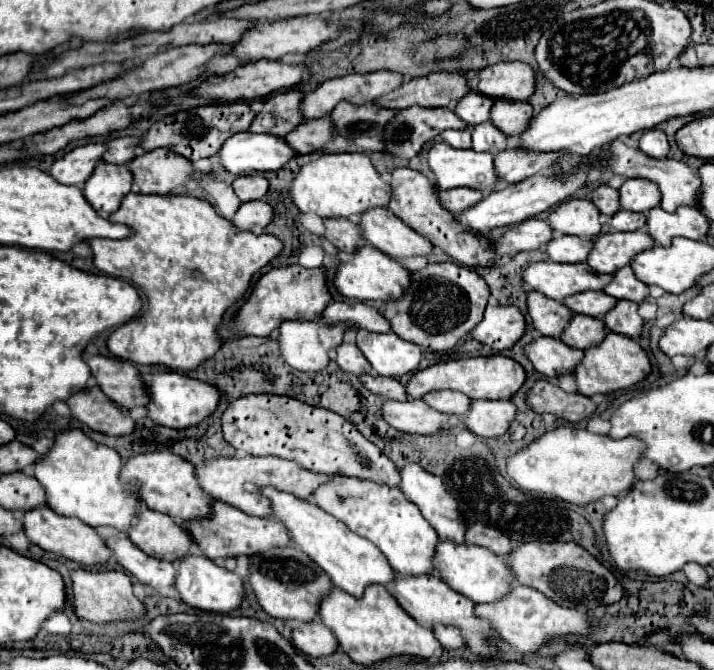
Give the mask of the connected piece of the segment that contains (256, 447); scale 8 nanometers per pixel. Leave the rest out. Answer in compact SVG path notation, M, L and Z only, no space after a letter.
M251 393L229 403L221 417L225 441L241 453L253 457L279 457L295 461L299 467L325 475L349 475L371 479L389 487L399 485L397 467L383 455L383 451L365 439L357 427L345 417L323 407L307 405L299 399L269 393Z

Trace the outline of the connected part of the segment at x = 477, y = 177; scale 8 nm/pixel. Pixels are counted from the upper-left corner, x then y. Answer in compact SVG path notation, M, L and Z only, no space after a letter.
M435 141L429 149L429 167L433 171L433 185L437 189L485 189L497 183L493 171L493 157L489 153L475 153L471 149L455 149L443 141Z

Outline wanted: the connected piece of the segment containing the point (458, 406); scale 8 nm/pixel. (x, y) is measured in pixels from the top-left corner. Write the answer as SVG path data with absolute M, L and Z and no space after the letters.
M431 391L423 397L423 401L439 413L447 415L463 415L469 409L471 399L457 391Z

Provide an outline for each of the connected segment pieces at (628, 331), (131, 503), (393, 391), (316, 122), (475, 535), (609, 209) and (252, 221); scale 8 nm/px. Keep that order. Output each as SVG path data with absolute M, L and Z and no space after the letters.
M617 301L615 307L605 315L605 327L613 333L621 333L633 339L639 339L641 335L641 327L643 327L643 319L637 313L637 303L633 301Z
M67 429L59 431L53 447L33 463L33 477L43 485L47 505L55 513L63 517L77 517L91 527L111 525L119 531L127 531L135 523L139 499L135 499L133 491L125 491L121 487L121 465L123 459L117 455L117 451L97 445L81 429Z
M361 375L359 381L375 395L383 395L387 399L397 399L397 401L405 401L407 393L405 387L393 379L393 377L381 377L381 375Z
M329 117L321 119L305 119L295 131L285 135L287 145L299 153L307 155L317 149L321 149L327 141L333 137L333 123L329 123Z
M467 523L465 541L485 547L497 555L507 555L511 551L511 541L501 531L487 527L483 523Z
M601 185L593 191L591 203L603 213L603 215L613 215L619 211L617 207L617 189L611 189L609 185Z
M247 201L237 209L231 223L237 231L255 231L257 233L263 227L267 227L271 219L273 219L271 205L267 205L263 201Z

